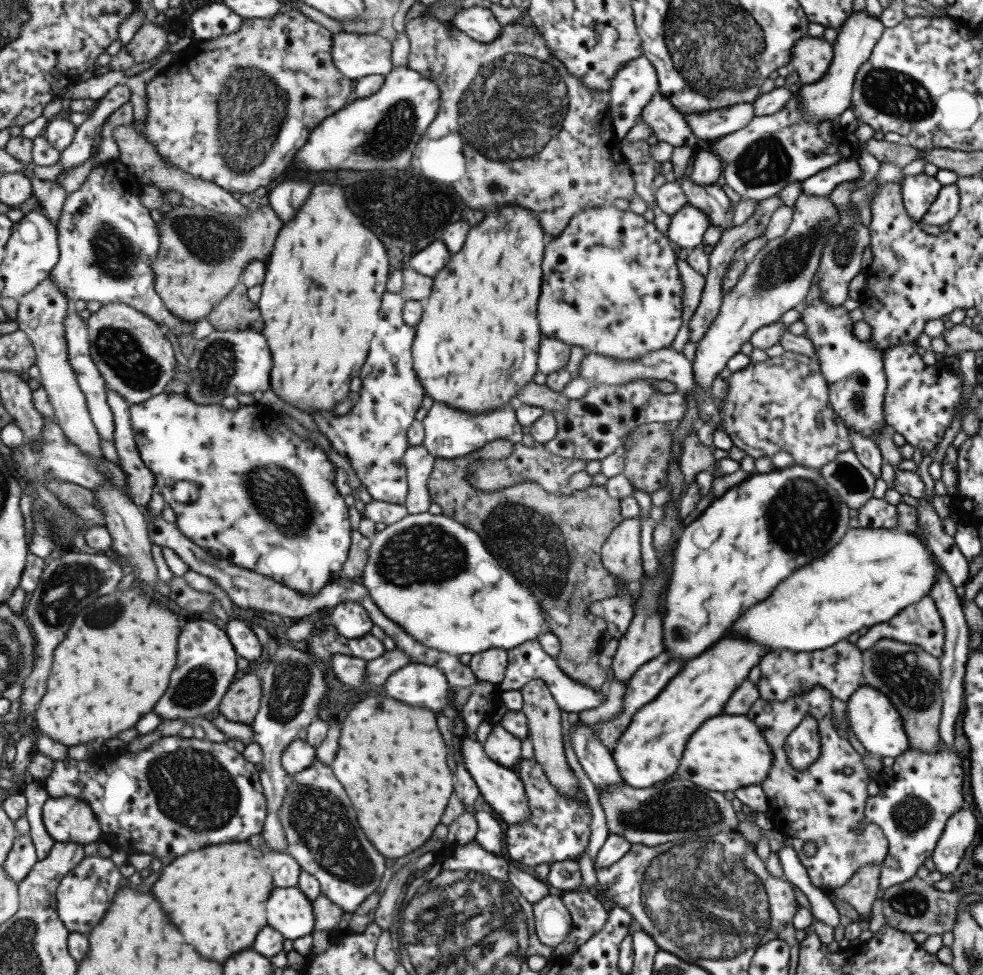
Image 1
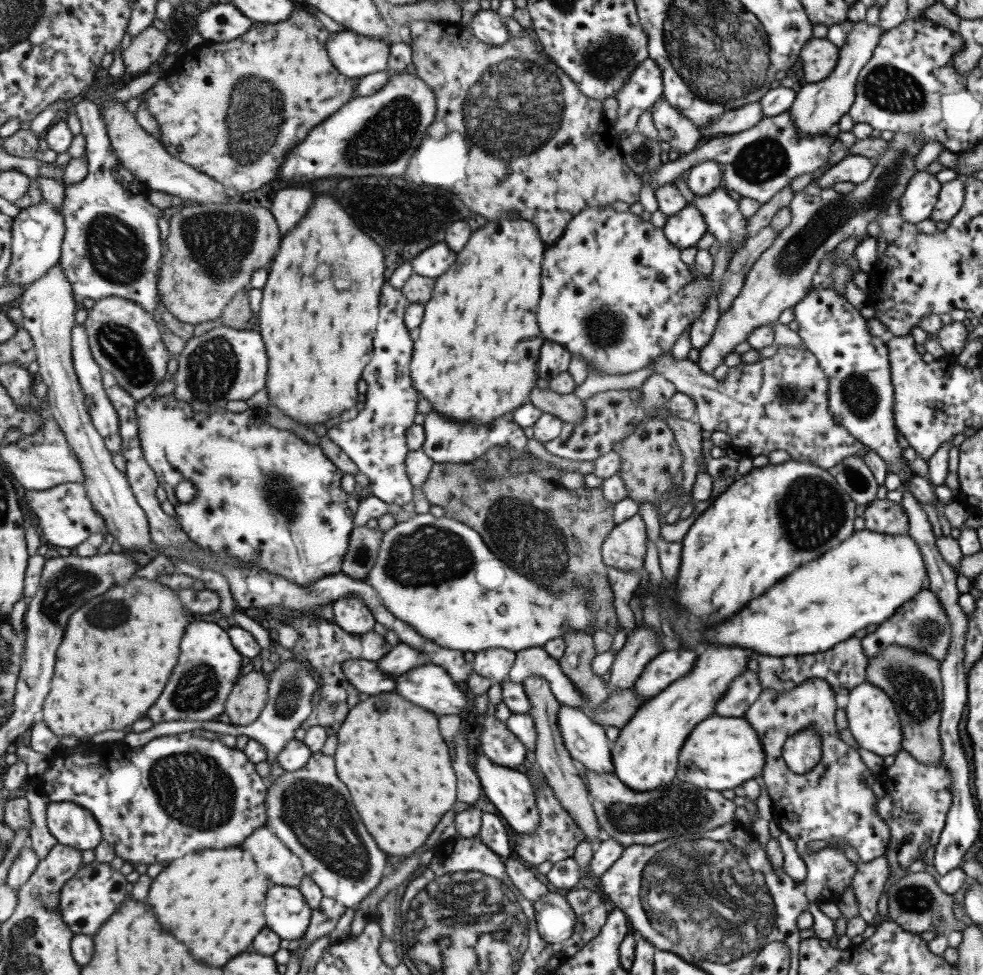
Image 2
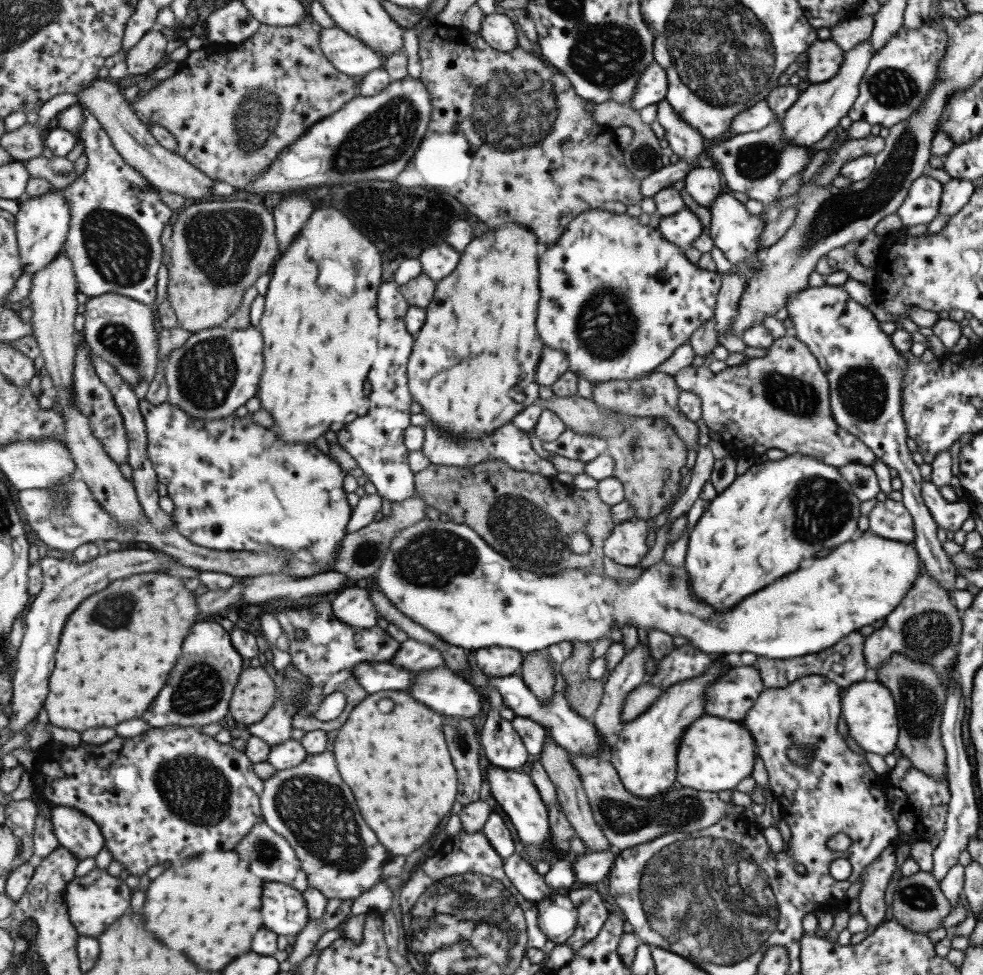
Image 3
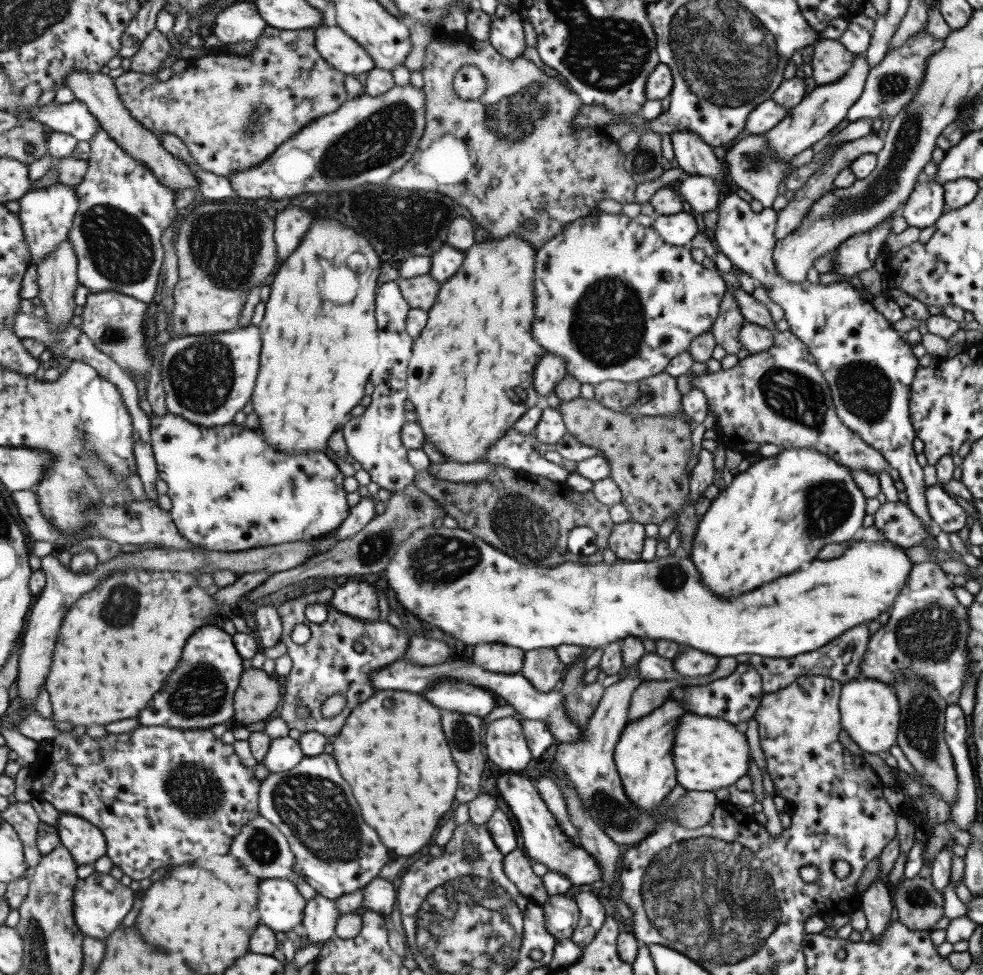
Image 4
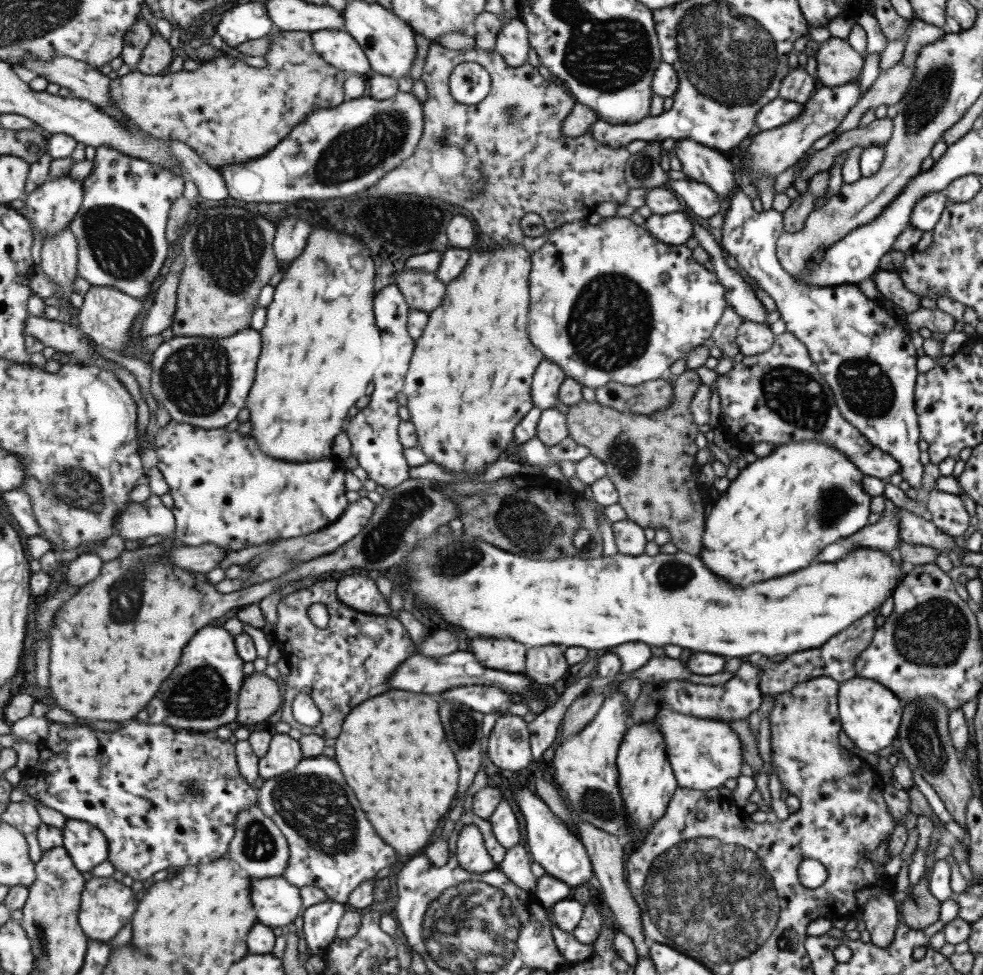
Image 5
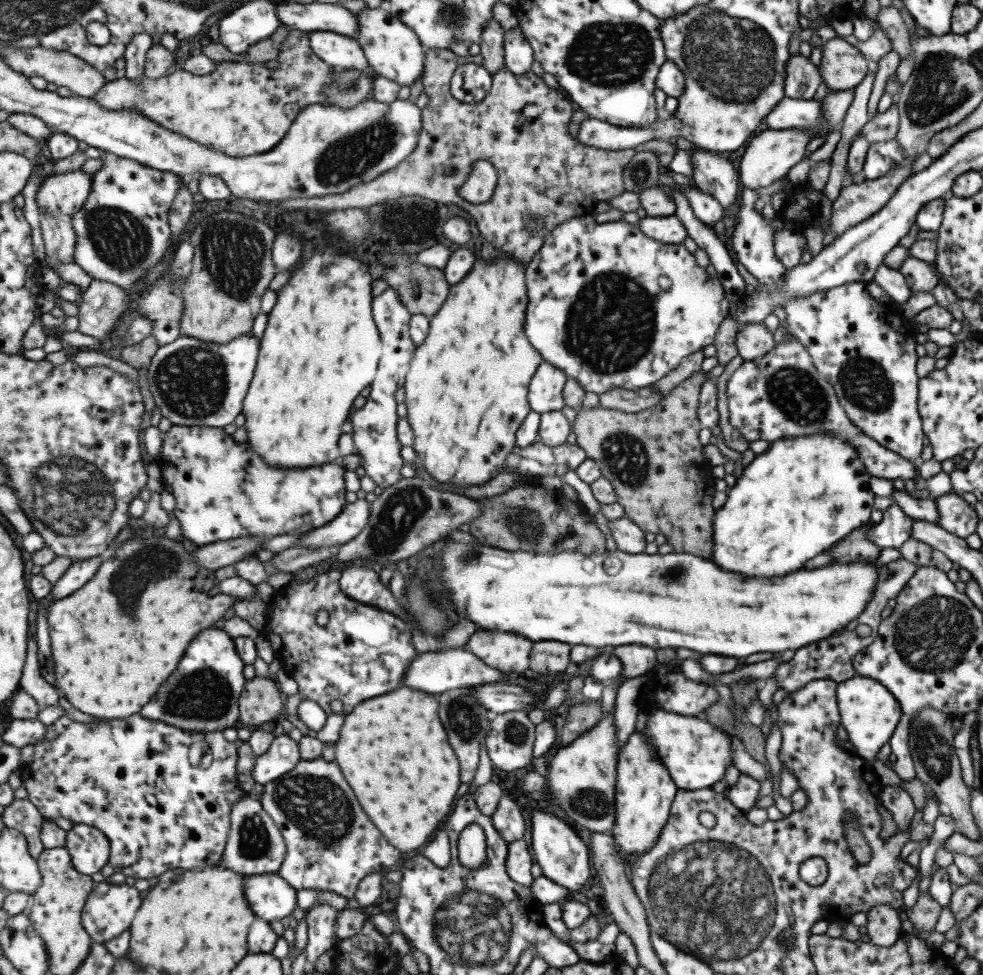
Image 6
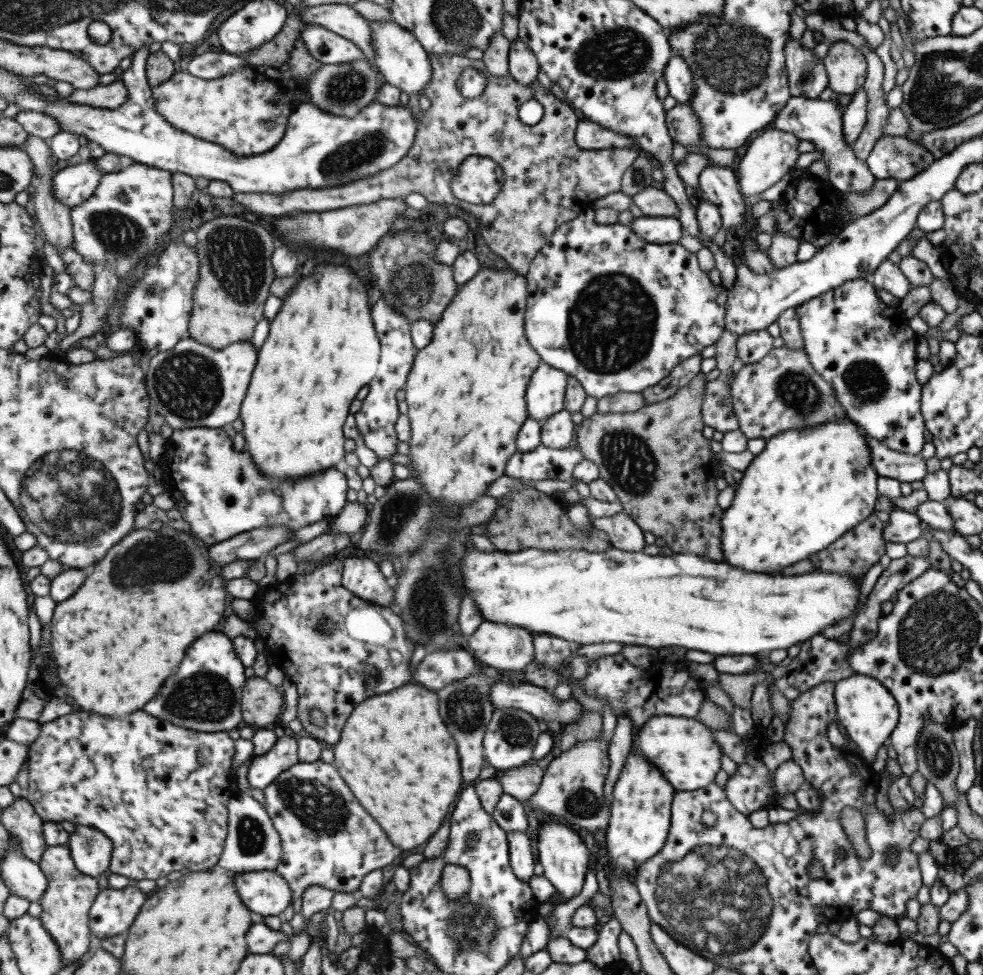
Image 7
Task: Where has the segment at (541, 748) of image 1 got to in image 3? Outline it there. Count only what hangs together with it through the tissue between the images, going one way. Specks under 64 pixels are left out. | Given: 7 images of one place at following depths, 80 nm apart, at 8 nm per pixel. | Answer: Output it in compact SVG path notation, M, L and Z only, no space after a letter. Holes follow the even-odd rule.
M548 649L525 654L525 660L519 674L527 683L533 694L541 702L549 702L555 695L557 677L554 670L557 669L555 660L550 656ZM547 730L546 738L547 744L545 744L545 748L543 748L543 752L540 755L541 764L556 788L557 799L565 815L568 816L569 823L577 835L577 838L583 842L587 851L603 852L612 848L605 836L603 836L599 826L593 821L590 806L586 794L582 789L578 772L574 769L574 766L569 763L569 752L565 742L557 742L551 734L549 734L549 730Z

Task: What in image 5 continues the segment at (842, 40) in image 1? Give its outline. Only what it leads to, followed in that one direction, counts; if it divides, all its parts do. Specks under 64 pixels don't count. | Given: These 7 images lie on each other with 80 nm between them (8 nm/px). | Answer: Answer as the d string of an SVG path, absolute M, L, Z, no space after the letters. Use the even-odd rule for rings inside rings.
M857 78L841 86L822 86L802 104L804 107L795 118L771 130L759 131L747 147L748 158L743 162L746 171L754 177L776 176L795 165L817 138L832 132L843 120L848 110L858 101L859 85Z

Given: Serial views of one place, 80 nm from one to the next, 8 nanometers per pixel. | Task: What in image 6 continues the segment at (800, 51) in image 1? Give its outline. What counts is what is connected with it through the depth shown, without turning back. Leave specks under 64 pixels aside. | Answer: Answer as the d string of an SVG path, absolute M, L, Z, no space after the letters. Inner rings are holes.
M833 37L824 41L818 71L831 91L855 88L868 72L868 60L849 39Z

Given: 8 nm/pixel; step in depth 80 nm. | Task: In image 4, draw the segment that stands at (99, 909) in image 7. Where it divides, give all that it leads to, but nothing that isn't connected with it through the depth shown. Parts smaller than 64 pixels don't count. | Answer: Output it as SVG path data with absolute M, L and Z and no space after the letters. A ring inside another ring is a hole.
M93 872L77 883L74 898L76 923L86 936L105 940L112 932L121 928L125 916L131 912L135 899L139 896L140 893L124 886L111 874Z

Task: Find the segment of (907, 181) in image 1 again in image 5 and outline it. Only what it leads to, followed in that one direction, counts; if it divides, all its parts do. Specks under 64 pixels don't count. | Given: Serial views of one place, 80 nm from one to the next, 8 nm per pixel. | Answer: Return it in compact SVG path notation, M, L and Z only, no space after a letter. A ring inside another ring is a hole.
M942 191L919 198L909 216L910 227L922 232L933 230L946 207L946 202L945 193Z

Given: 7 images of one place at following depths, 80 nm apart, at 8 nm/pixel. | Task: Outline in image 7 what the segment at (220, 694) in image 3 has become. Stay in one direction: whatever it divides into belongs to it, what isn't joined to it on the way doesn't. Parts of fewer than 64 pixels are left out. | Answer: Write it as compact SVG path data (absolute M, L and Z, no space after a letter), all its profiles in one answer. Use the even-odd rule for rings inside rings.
M221 629L201 635L189 650L189 658L181 664L181 670L165 682L165 690L145 706L145 711L156 718L201 732L229 732L244 724L242 699L248 682L244 662L237 654L233 639Z

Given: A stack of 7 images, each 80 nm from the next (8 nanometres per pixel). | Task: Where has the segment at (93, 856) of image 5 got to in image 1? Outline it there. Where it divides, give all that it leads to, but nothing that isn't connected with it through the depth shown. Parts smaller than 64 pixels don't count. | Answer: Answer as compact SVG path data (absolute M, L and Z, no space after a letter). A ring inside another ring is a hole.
M50 796L45 803L43 817L49 835L59 842L89 844L103 836L93 807L80 798Z

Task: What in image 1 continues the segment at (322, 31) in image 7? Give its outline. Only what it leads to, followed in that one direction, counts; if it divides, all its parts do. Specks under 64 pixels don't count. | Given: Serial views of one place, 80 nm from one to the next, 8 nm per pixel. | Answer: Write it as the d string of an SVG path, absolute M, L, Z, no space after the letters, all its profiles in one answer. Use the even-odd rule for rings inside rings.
M377 32L336 34L333 58L345 76L356 80L373 74L388 75L394 69L393 46Z

